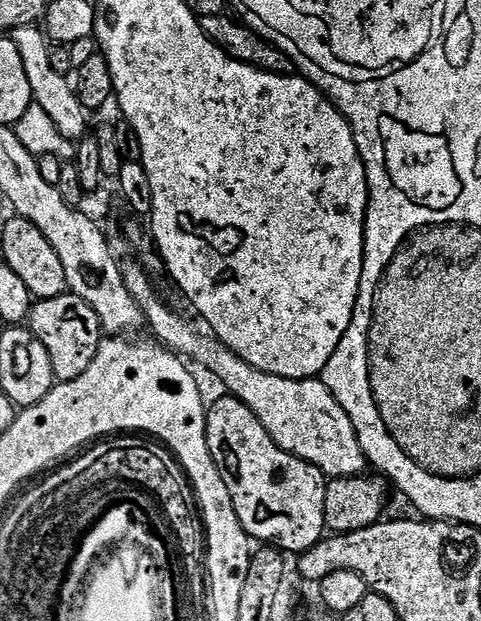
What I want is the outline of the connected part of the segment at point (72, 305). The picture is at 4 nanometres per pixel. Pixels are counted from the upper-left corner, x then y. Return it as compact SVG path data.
M65 294L49 300L36 300L26 319L31 335L46 348L57 381L73 380L86 370L97 354L102 339L98 314L80 296Z

